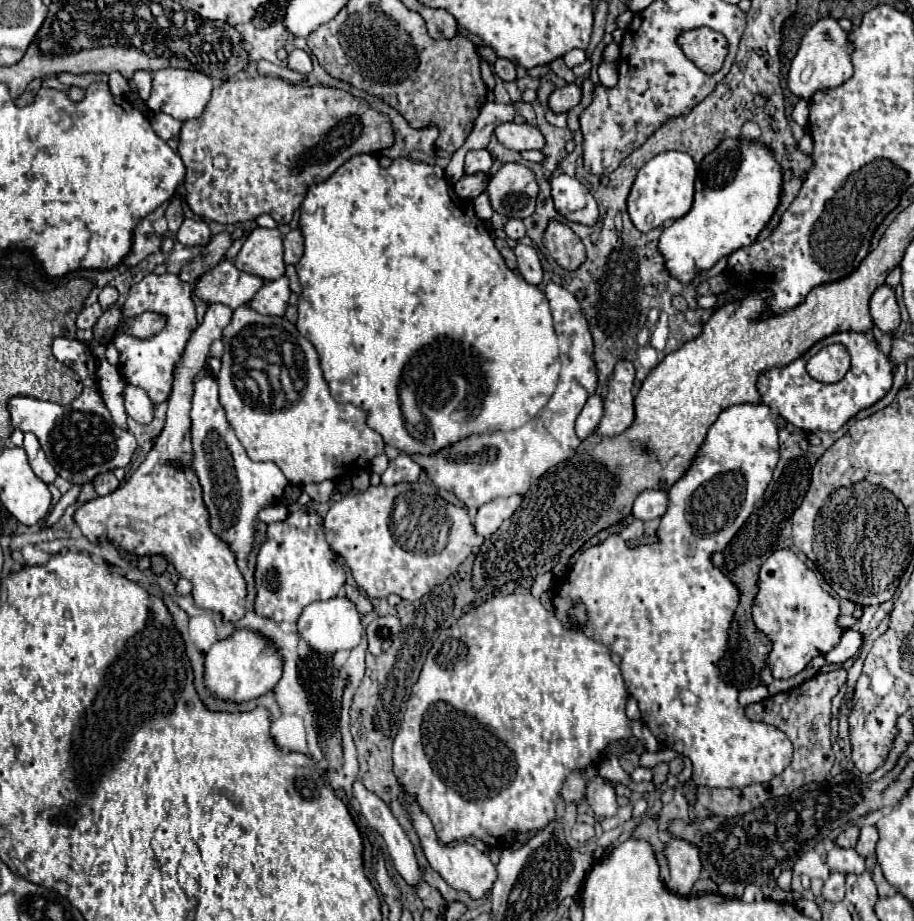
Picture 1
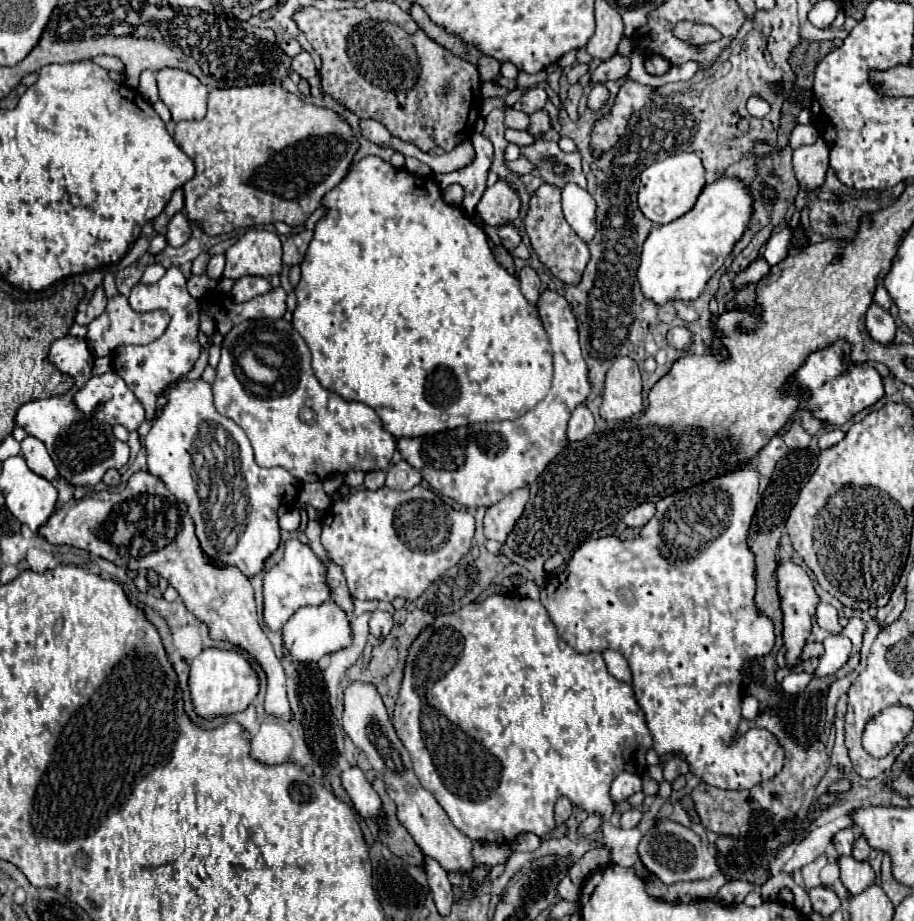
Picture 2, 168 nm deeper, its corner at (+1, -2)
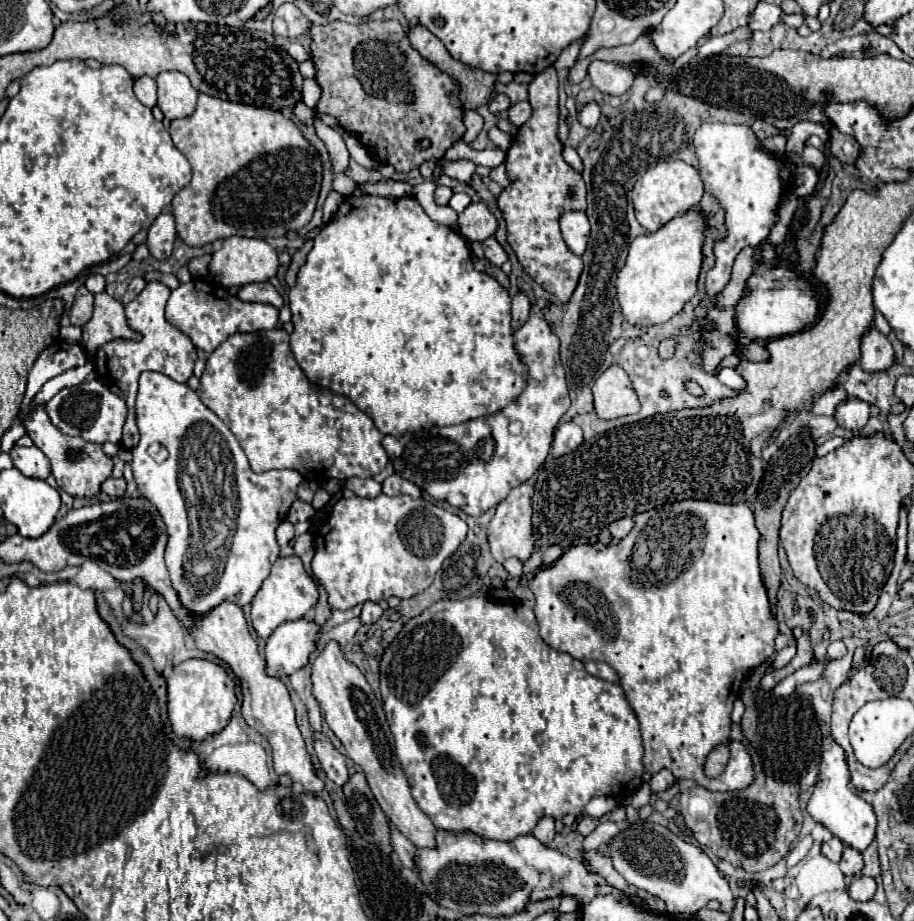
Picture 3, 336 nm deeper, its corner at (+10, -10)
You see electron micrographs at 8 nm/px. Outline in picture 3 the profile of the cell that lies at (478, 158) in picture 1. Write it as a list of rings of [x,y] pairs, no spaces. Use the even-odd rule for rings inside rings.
[[[455,192],[455,194],[453,194],[453,198],[449,200],[448,205],[453,208],[453,210],[457,210],[457,213],[460,213],[463,212],[469,204],[471,204],[469,194],[465,194],[465,192]]]

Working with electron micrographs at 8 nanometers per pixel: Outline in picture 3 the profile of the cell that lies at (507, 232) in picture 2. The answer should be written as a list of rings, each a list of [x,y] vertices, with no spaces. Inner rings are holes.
[[[487,238],[483,242],[483,250],[485,250],[485,256],[491,264],[501,266],[503,262],[507,262],[507,252],[501,248],[501,244],[495,238]]]

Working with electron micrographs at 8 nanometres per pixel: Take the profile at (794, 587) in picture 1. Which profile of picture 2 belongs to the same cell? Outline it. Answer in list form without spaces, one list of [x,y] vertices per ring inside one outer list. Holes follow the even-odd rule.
[[[782,562],[778,566],[778,594],[782,600],[782,612],[784,612],[784,646],[786,646],[786,660],[788,660],[788,668],[792,670],[798,664],[798,656],[806,644],[806,638],[810,636],[810,628],[812,628],[812,618],[816,614],[816,606],[818,606],[818,594],[814,592],[812,580],[810,576],[794,562]]]

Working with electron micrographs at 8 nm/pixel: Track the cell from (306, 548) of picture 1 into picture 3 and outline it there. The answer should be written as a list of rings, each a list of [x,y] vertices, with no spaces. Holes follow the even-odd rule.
[[[289,556],[289,558],[277,558],[277,562],[271,568],[271,574],[263,580],[259,592],[253,598],[253,608],[251,608],[251,622],[259,638],[269,638],[271,632],[287,620],[299,620],[303,618],[309,608],[317,604],[319,590],[313,578],[305,572],[299,556]]]

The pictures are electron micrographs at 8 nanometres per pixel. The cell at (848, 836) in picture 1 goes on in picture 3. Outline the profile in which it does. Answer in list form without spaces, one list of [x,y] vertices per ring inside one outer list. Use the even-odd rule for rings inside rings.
[[[831,838],[829,842],[825,842],[825,844],[821,846],[821,852],[823,852],[829,860],[839,862],[839,860],[841,860],[841,852],[843,852],[843,842],[841,842],[839,838]]]

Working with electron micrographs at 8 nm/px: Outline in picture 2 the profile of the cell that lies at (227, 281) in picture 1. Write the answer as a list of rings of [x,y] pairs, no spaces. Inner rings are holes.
[[[242,276],[240,280],[236,280],[234,288],[232,288],[232,298],[236,302],[246,302],[252,300],[256,296],[262,296],[266,292],[272,290],[272,284],[268,278],[260,278],[260,276]]]

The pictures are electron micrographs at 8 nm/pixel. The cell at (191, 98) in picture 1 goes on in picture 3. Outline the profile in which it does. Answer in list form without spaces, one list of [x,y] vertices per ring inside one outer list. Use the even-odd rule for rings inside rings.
[[[161,72],[157,76],[157,106],[167,120],[187,118],[195,112],[197,90],[181,72]]]

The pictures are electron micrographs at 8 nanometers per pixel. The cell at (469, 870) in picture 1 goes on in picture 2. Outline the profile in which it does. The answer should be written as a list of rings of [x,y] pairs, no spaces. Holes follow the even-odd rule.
[[[354,680],[344,688],[344,712],[342,712],[342,728],[350,736],[350,740],[366,754],[368,762],[378,774],[386,776],[386,792],[396,802],[396,816],[406,826],[414,842],[420,846],[420,850],[426,856],[432,856],[442,864],[446,872],[452,870],[472,870],[474,862],[470,856],[472,840],[466,838],[460,830],[456,830],[448,818],[448,814],[442,810],[442,806],[436,802],[436,798],[422,788],[418,782],[410,754],[402,746],[402,740],[398,738],[386,706],[382,702],[382,696],[378,694],[376,686],[370,682]]]

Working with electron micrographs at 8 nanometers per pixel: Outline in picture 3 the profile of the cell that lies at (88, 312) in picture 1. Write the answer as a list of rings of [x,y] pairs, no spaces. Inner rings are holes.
[[[81,286],[77,296],[75,296],[75,304],[73,304],[71,312],[69,312],[69,318],[71,318],[73,326],[85,326],[91,320],[93,302],[95,302],[95,296],[85,286]]]

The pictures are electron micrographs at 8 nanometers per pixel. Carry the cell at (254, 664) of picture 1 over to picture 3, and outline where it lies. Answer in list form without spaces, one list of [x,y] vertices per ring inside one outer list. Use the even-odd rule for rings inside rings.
[[[185,660],[179,666],[175,666],[169,688],[167,688],[167,714],[173,726],[173,732],[177,736],[187,736],[195,742],[205,740],[207,736],[213,736],[221,732],[237,704],[235,694],[235,682],[227,674],[223,666],[209,660]]]

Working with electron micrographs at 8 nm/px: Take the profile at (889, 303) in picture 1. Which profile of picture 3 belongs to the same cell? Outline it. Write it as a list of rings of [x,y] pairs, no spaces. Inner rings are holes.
[[[871,326],[869,332],[861,336],[861,368],[867,372],[883,372],[891,368],[893,360],[895,356],[891,342],[885,334]]]

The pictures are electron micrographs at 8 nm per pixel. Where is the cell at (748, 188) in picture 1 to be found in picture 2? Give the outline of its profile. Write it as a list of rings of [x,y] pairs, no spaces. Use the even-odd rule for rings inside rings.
[[[718,178],[702,190],[694,208],[684,216],[662,226],[654,224],[642,246],[636,274],[642,294],[656,306],[664,306],[670,300],[694,302],[744,234],[752,214],[750,202],[752,198],[740,180]]]

